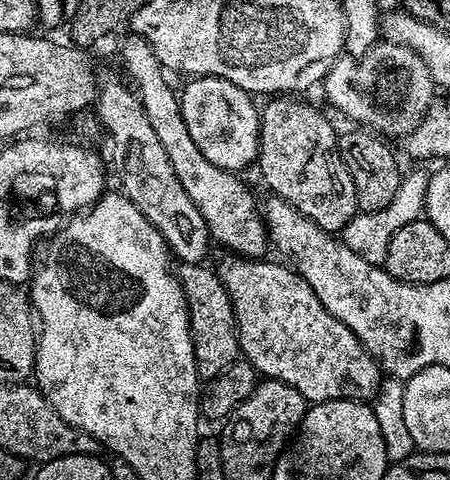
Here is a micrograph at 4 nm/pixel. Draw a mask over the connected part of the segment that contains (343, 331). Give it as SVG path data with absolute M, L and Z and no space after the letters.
M237 255L229 258L231 261L222 261L216 265L216 272L222 285L226 289L226 294L230 296L234 303L234 323L238 330L238 347L241 356L249 361L263 378L272 381L283 381L292 387L296 387L296 391L300 391L300 395L304 395L304 399L308 403L317 403L320 401L360 401L363 403L369 402L371 398L379 390L380 366L364 346L360 343L358 336L348 328L344 323L340 323L333 317L330 312L324 307L324 303L320 303L320 299L316 299L316 291L312 291L312 287L308 287L308 283L300 276L289 264L277 265L271 259L247 259Z

